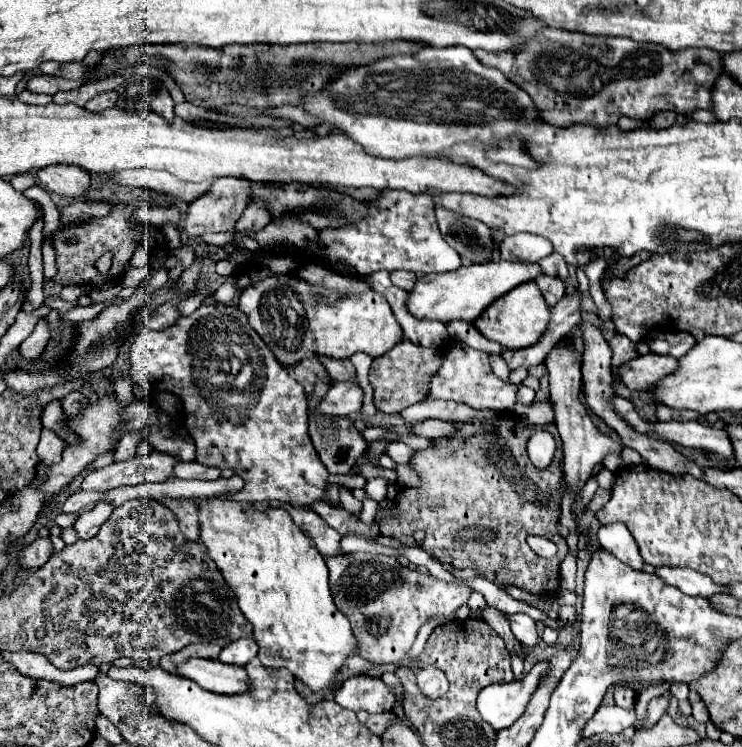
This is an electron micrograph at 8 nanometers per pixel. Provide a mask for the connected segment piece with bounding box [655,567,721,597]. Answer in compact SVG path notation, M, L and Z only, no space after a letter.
M661 567L655 571L655 575L667 583L667 585L675 585L679 587L685 595L699 595L699 597L707 597L713 593L721 591L721 585L713 583L709 577L695 573L691 569L671 569L671 567Z

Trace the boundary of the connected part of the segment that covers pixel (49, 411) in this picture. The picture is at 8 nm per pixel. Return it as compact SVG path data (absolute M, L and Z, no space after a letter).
M51 401L45 407L45 411L41 415L41 421L43 421L43 427L51 429L57 437L61 437L68 444L76 444L81 440L68 429L65 421L63 421L63 411L61 411L61 403L59 401Z

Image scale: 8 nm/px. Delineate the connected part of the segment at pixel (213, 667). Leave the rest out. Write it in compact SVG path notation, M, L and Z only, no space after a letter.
M187 659L175 667L175 673L187 679L193 679L199 687L213 691L213 693L241 693L249 685L249 677L245 667L239 665L225 665L213 659Z

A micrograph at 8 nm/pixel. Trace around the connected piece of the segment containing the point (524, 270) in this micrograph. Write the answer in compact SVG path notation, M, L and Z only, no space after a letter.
M487 261L481 265L461 265L449 273L429 273L421 275L409 293L409 311L419 319L437 319L443 323L463 319L475 321L493 301L509 293L521 283L533 281L543 275L537 263L519 263L519 261Z

